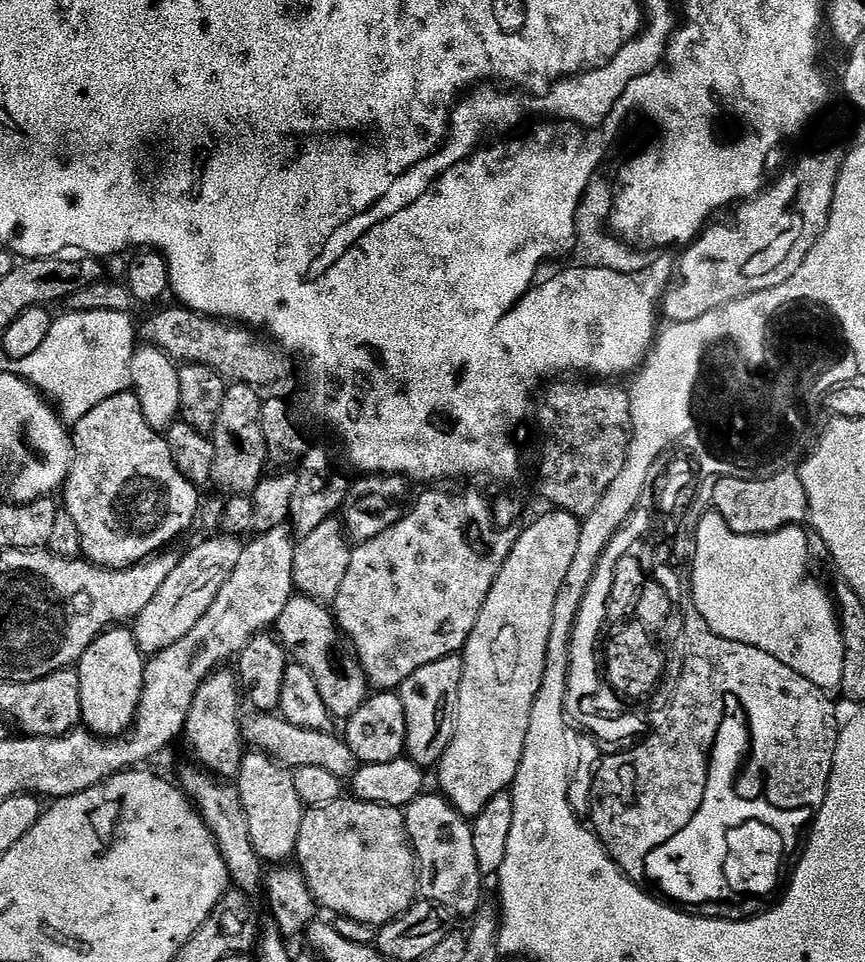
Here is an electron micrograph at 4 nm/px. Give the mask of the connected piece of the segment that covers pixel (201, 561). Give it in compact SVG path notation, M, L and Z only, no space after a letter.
M226 534L222 538L212 538L184 554L178 566L170 572L170 576L162 582L158 592L134 620L132 638L139 651L153 656L182 639L206 612L228 572L236 567L243 550L242 540Z

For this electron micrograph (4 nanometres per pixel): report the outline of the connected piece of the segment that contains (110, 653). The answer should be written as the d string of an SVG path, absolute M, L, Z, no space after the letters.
M120 626L109 628L88 647L74 668L78 716L82 722L84 719L83 727L96 738L119 737L129 729L137 712L141 677L136 674L131 676L128 668L140 670L146 660L130 643L129 637L124 637L124 631Z

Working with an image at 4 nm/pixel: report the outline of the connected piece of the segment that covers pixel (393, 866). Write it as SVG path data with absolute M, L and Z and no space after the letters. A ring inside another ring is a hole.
M347 799L305 811L294 860L308 884L309 894L321 909L333 912L336 918L383 926L411 908L418 896L418 880L406 843L402 812Z

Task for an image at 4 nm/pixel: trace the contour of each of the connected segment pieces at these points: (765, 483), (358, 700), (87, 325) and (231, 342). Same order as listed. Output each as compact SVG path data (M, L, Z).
M784 469L779 472L772 482L764 479L756 486L748 486L748 484L740 484L740 482L722 482L716 488L716 497L712 501L724 512L724 516L730 520L730 524L734 526L734 533L740 535L752 535L752 530L757 530L760 534L760 528L765 528L770 532L770 526L776 529L799 523L800 519L807 517L808 499L805 494L805 487L802 486L800 473L797 469Z
M298 594L286 602L285 609L278 621L280 628L279 637L285 642L300 644L300 656L305 668L312 674L310 680L318 688L322 702L328 708L328 713L333 718L347 718L352 716L362 705L364 705L368 688L363 675L355 674L351 676L348 672L343 672L336 665L336 660L332 657L332 632L334 622L327 607L304 597L307 595Z
M65 311L63 315L53 319L50 332L42 338L38 350L15 361L14 372L25 384L36 389L65 425L74 426L83 416L90 414L94 406L119 397L124 380L126 384L138 332L134 324L132 328L127 311Z
M183 306L175 307L156 312L144 325L139 325L138 332L145 345L152 345L177 365L200 364L210 368L217 377L225 376L228 382L236 381L257 389L280 384L287 378L289 357L273 347L267 339L259 340L251 327L221 322L190 312Z

